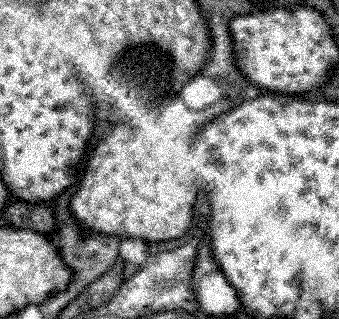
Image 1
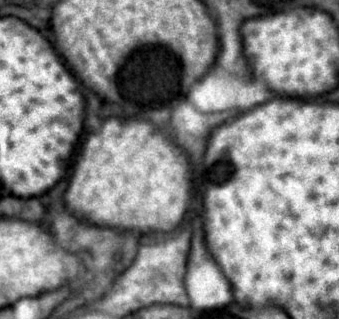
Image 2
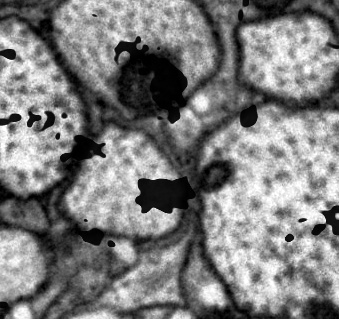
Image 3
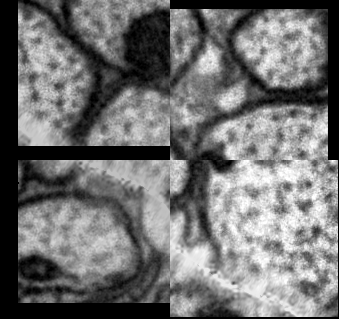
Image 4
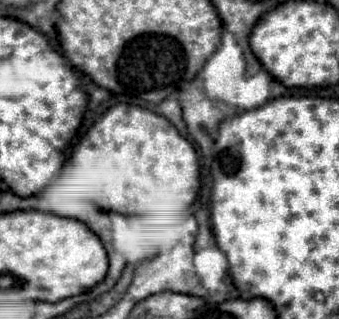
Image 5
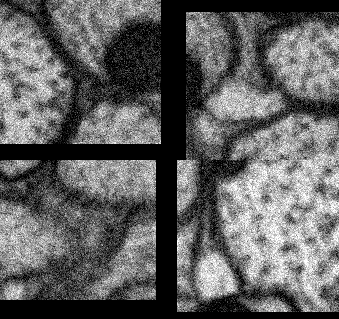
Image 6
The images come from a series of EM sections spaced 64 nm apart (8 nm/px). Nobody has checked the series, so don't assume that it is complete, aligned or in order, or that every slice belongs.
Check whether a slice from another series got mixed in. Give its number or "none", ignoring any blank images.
none

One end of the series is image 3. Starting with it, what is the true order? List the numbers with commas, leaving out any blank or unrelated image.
3, 1, 2, 6, 5, 4

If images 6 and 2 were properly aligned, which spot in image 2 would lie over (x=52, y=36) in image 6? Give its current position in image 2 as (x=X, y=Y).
(x=61, y=52)

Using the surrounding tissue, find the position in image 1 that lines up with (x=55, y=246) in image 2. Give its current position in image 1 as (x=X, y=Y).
(x=63, y=251)

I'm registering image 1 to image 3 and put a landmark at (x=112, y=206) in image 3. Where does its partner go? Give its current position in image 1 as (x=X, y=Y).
(x=120, y=211)

